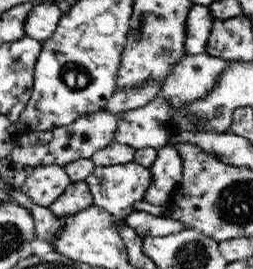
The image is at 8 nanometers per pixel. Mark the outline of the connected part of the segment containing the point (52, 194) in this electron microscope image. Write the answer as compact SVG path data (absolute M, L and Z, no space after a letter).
M40 166L30 170L21 190L35 204L48 208L72 183L68 173L59 166Z

